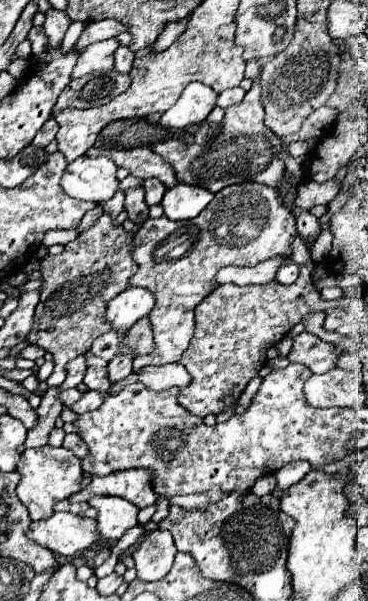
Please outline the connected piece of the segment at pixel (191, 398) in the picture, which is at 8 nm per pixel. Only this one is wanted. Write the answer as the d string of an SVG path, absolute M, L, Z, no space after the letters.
M314 262L299 265L300 275L289 287L275 281L265 285L223 285L195 307L195 335L179 361L191 375L191 383L179 391L179 405L195 417L227 411L257 371L267 363L267 349L275 347L303 315L331 307L351 307L351 297L323 301L311 281Z

